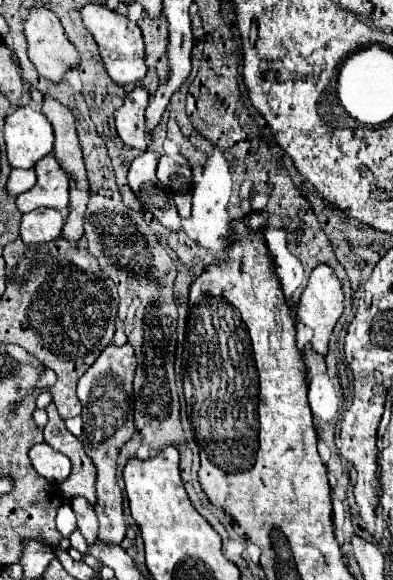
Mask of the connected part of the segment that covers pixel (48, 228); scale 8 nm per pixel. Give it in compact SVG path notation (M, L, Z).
M37 208L29 214L23 214L19 234L25 240L25 244L43 244L61 236L61 228L61 212L51 208Z

